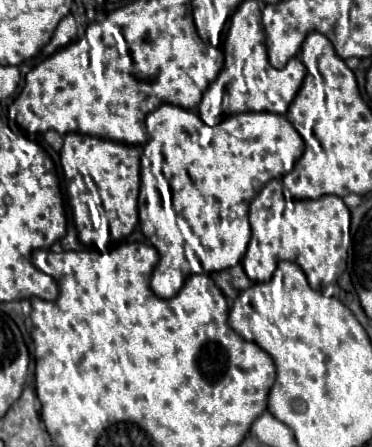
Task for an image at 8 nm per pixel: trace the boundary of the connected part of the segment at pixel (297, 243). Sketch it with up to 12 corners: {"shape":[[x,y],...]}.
{"shape":[[274,179],[250,202],[242,260],[268,282],[280,260],[324,290],[352,243],[342,198],[299,200]]}

